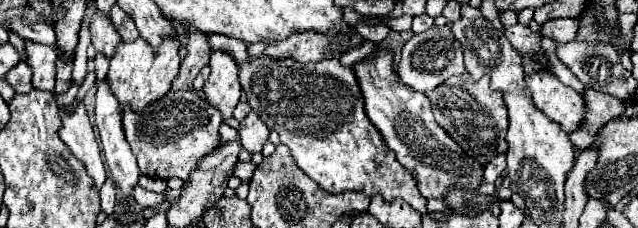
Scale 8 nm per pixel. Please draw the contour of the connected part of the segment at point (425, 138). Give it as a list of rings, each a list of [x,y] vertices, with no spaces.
[[[377,51],[355,63],[353,71],[361,87],[367,117],[381,131],[389,149],[395,151],[397,161],[415,177],[421,195],[427,199],[441,199],[455,183],[461,187],[477,187],[483,183],[483,165],[465,155],[465,151],[441,131],[433,119],[429,99],[401,83],[393,67],[393,51]]]

